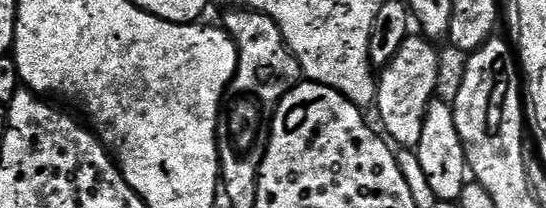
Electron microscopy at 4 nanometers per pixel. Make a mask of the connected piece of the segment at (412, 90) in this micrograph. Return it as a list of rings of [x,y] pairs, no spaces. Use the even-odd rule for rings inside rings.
[[[410,34],[402,42],[402,46],[398,46],[398,54],[394,54],[394,58],[378,76],[374,112],[380,115],[379,127],[393,145],[400,144],[396,146],[404,150],[415,150],[418,146],[426,110],[437,95],[440,56],[436,53],[436,48],[437,45],[423,35]]]

